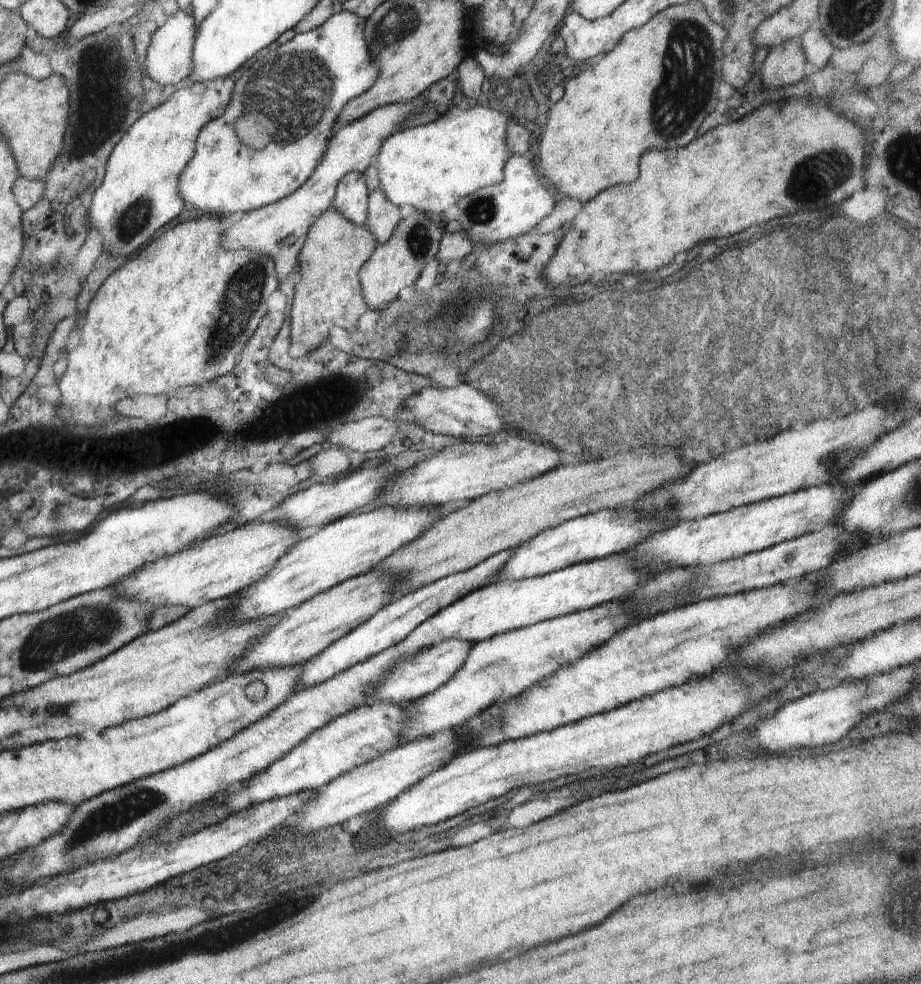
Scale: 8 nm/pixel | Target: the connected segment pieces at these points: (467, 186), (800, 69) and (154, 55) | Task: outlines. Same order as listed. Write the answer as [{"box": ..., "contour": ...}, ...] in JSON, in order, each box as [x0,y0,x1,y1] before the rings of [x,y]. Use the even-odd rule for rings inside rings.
[{"box":[374,100,512,213],"contour":[[[484,100],[473,104],[459,101],[442,109],[439,116],[426,125],[408,126],[394,133],[383,142],[374,163],[379,172],[380,190],[397,207],[408,204],[423,213],[448,213],[450,207],[475,190],[502,182],[504,165],[511,155],[506,142],[506,126],[509,126],[512,119],[508,111],[494,110]]]},{"box":[758,39,806,87],"contour":[[[792,39],[772,46],[758,72],[767,87],[784,87],[804,80],[806,61],[802,43]]]},{"box":[144,8,197,86],"contour":[[[179,8],[173,12],[162,27],[158,27],[151,36],[148,45],[144,66],[149,77],[162,86],[181,86],[182,80],[186,80],[193,72],[193,48],[197,26],[192,10]]]}]

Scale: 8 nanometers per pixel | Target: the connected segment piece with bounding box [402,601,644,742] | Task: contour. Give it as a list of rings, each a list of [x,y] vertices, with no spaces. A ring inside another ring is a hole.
[[[615,601],[474,643],[461,669],[444,686],[420,698],[411,709],[413,716],[403,731],[404,742],[445,730],[456,730],[472,717],[522,695],[535,684],[542,683],[560,669],[572,666],[584,655],[595,651],[615,634],[644,619],[634,612],[630,601]]]

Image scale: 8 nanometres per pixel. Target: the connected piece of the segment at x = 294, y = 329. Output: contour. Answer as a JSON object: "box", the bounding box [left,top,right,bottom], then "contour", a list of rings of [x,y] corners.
{"box":[290,206,378,351],"contour":[[[332,206],[311,226],[299,252],[300,272],[290,310],[290,343],[300,342],[308,351],[326,342],[332,327],[357,330],[358,318],[366,312],[359,270],[378,246],[367,226],[356,226]]]}

